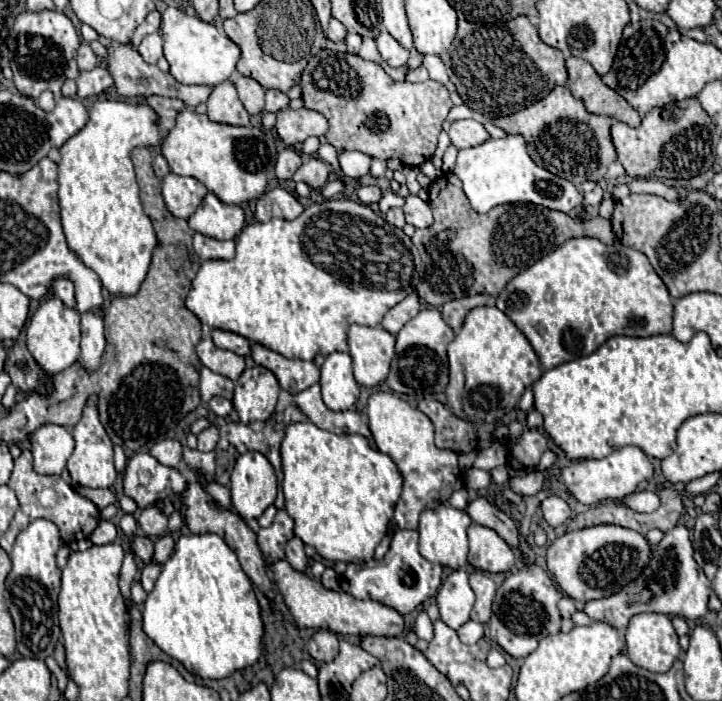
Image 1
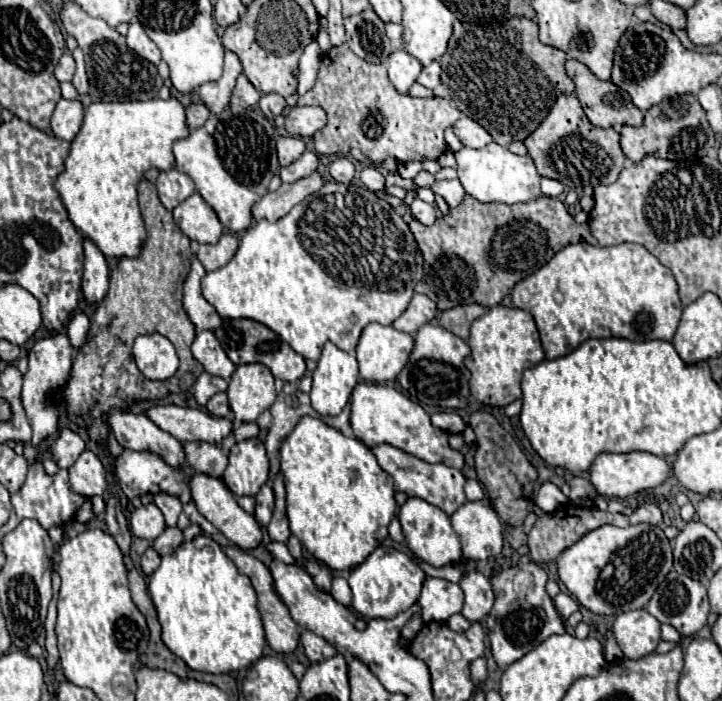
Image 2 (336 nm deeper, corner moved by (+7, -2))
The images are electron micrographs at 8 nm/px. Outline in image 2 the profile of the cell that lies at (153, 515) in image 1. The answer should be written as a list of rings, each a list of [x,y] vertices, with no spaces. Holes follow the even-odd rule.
[[[148,503],[134,509],[134,513],[130,515],[130,529],[136,537],[154,541],[158,535],[164,533],[166,525],[160,509],[154,503]]]

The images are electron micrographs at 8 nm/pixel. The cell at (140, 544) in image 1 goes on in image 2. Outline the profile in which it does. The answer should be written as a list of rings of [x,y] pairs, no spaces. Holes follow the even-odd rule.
[[[172,527],[172,529],[166,529],[166,531],[152,543],[152,547],[154,547],[154,551],[156,551],[158,555],[168,555],[168,553],[176,551],[176,547],[180,547],[180,543],[182,543],[182,531],[180,531],[178,527]]]

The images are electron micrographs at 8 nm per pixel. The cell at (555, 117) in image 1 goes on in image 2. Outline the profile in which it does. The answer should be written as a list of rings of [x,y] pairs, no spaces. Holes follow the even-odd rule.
[[[560,95],[540,127],[536,127],[536,131],[524,139],[524,145],[542,177],[556,179],[568,189],[582,191],[588,185],[610,185],[618,179],[626,159],[618,139],[620,135],[612,127],[602,129],[588,121],[576,95]]]

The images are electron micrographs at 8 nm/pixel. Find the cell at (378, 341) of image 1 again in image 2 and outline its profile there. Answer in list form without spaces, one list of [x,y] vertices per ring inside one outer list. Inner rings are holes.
[[[370,323],[364,327],[356,345],[356,361],[360,377],[372,383],[384,383],[396,379],[408,361],[414,347],[414,339],[408,333]]]

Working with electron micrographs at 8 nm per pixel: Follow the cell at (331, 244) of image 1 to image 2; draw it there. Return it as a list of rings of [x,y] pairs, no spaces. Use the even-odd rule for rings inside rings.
[[[326,183],[318,193],[308,195],[298,203],[286,217],[274,223],[262,219],[250,225],[230,263],[218,271],[206,273],[202,279],[202,295],[220,317],[264,323],[298,355],[318,361],[326,341],[352,353],[368,323],[392,325],[408,307],[420,279],[422,255],[402,217],[364,185]]]

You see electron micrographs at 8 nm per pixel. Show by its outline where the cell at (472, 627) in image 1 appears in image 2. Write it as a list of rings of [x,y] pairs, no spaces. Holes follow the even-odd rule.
[[[456,613],[456,615],[452,615],[452,617],[448,619],[448,627],[450,627],[452,631],[456,631],[456,633],[464,633],[464,631],[470,627],[470,621],[464,619],[460,613]]]

